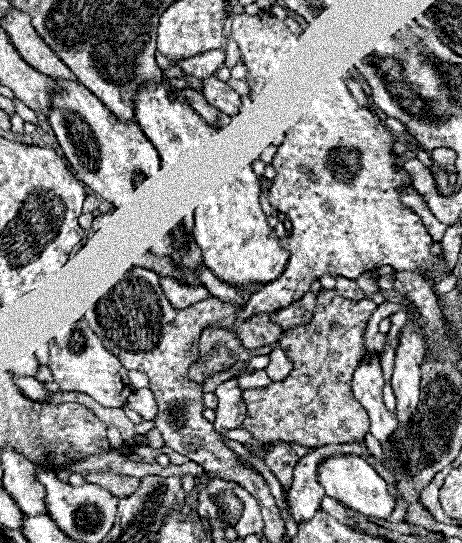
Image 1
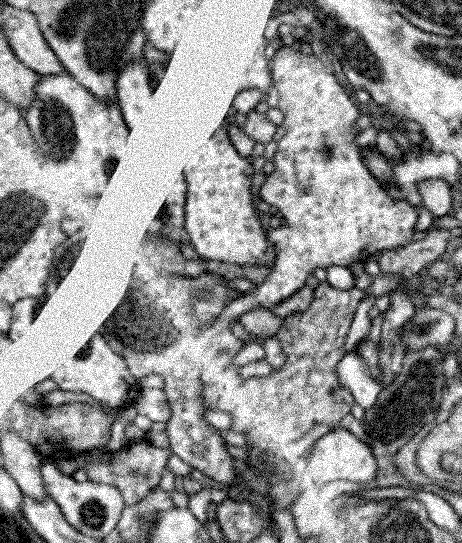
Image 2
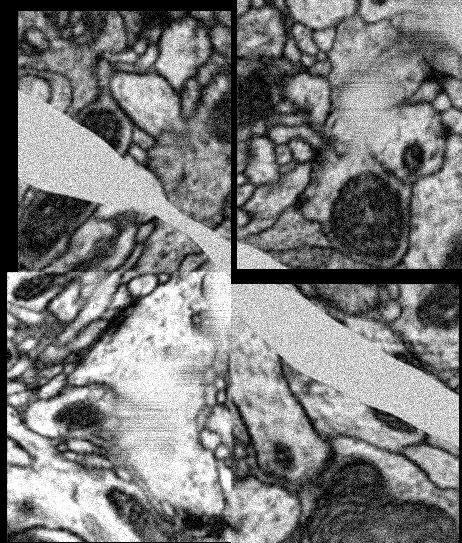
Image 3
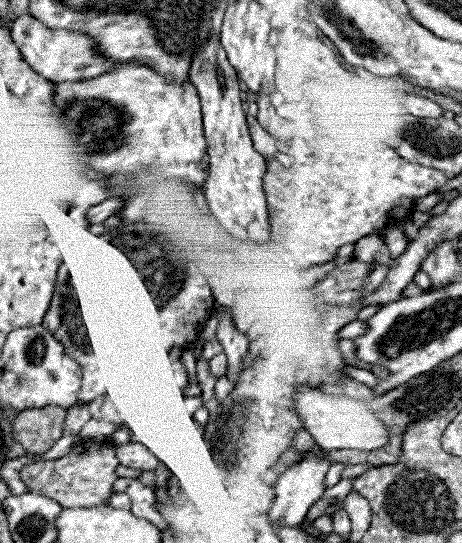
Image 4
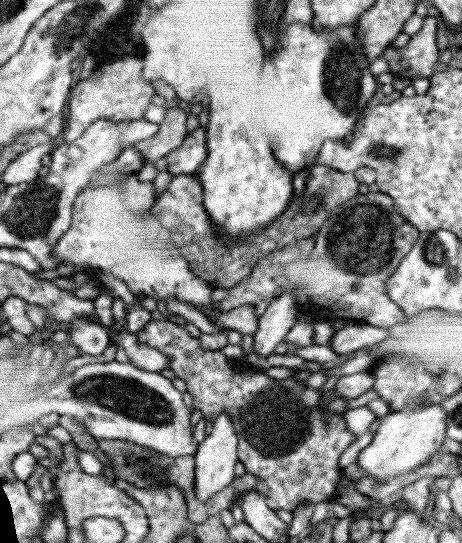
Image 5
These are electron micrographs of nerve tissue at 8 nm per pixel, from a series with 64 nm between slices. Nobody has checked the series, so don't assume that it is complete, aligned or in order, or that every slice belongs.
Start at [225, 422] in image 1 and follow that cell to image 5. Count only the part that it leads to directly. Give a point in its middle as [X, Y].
[278, 319]

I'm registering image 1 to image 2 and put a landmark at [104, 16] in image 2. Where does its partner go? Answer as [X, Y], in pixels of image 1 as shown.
[107, 19]

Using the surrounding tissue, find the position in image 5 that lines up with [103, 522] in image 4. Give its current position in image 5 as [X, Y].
[399, 435]

